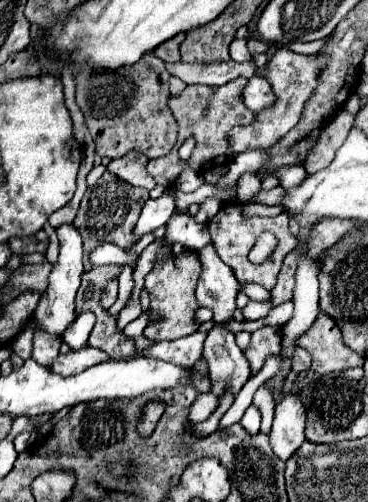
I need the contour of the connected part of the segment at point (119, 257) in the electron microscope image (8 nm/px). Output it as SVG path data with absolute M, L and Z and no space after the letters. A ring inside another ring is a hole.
M99 244L91 254L89 254L89 262L93 266L99 266L99 264L129 264L129 266L135 266L137 262L137 256L133 254L125 254L121 248L117 248L115 244Z

